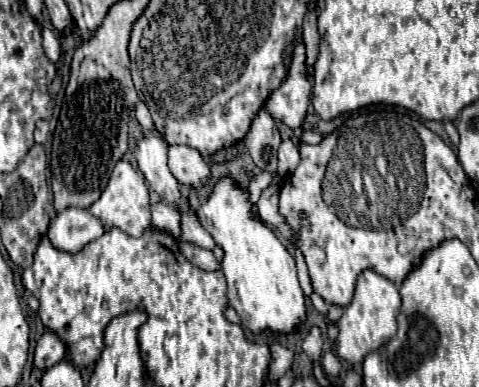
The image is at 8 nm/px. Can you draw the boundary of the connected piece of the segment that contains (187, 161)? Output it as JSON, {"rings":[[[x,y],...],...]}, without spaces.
{"rings":[[[169,146],[169,168],[179,184],[201,188],[211,178],[211,168],[199,154],[199,150],[189,146]]]}

